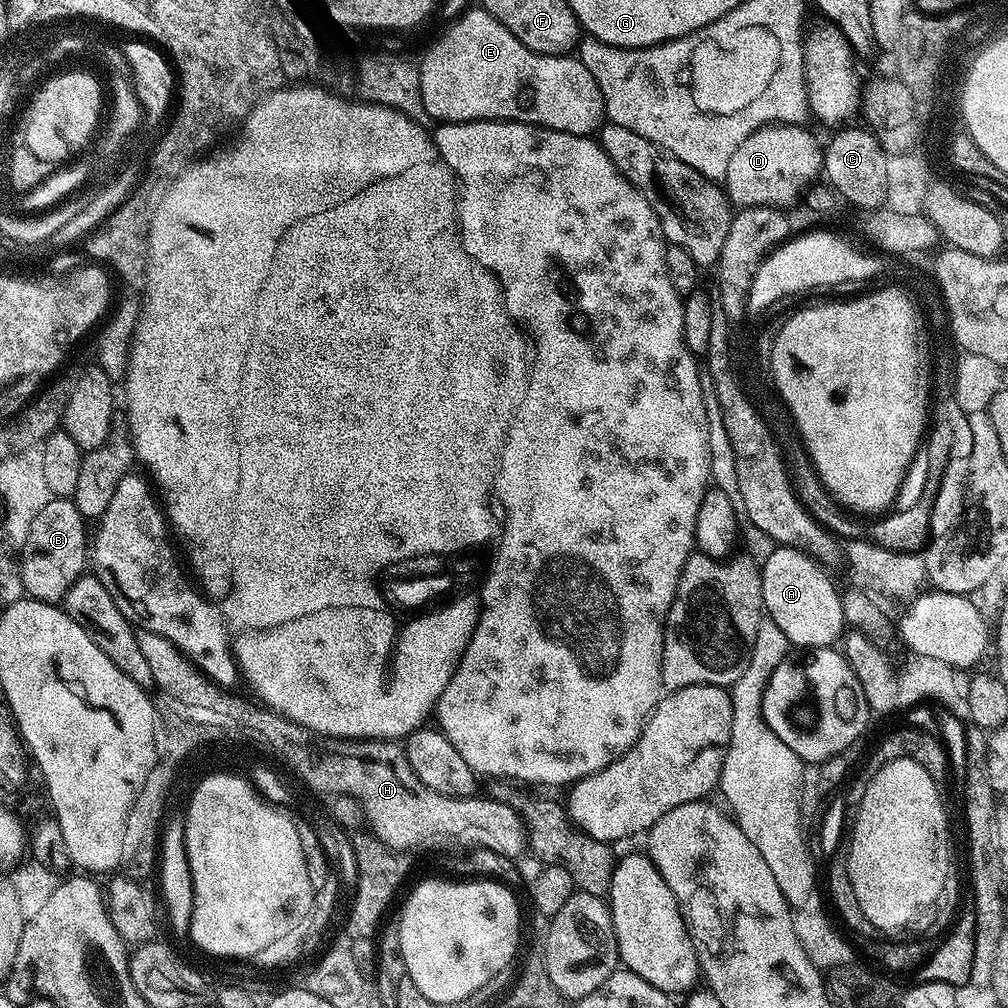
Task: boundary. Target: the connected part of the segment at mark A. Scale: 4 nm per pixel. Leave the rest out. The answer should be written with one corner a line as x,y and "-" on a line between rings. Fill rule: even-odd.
787,546
773,547
770,558
762,562
760,577
762,578
762,598
767,619
772,620
786,634
789,645
801,644
801,649
826,648
835,645
841,639
846,625
842,614
842,602
838,588
832,585
832,580
819,568
817,561
799,548

